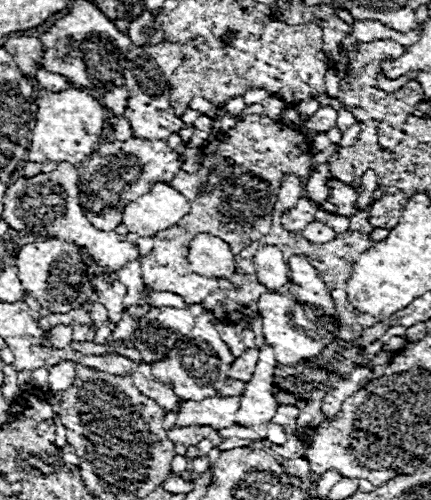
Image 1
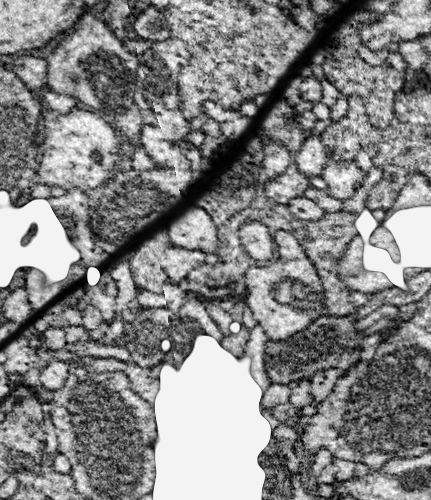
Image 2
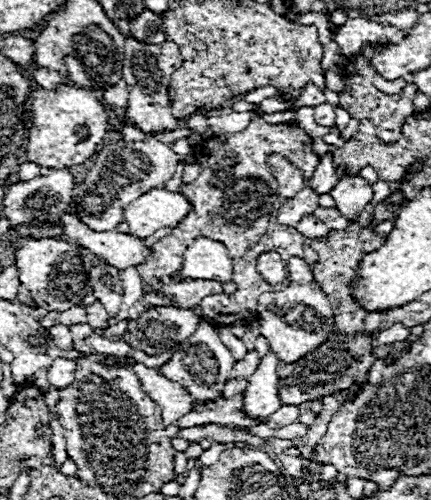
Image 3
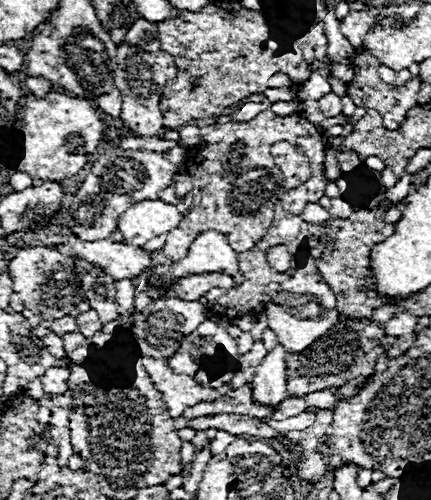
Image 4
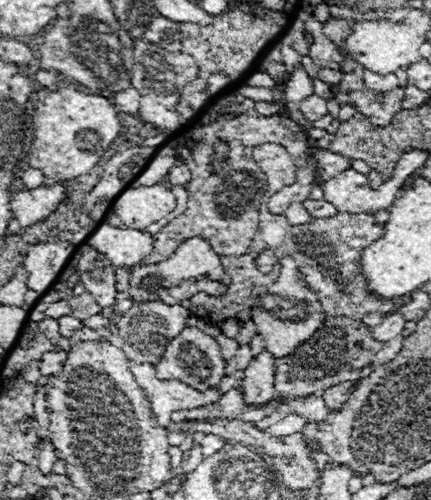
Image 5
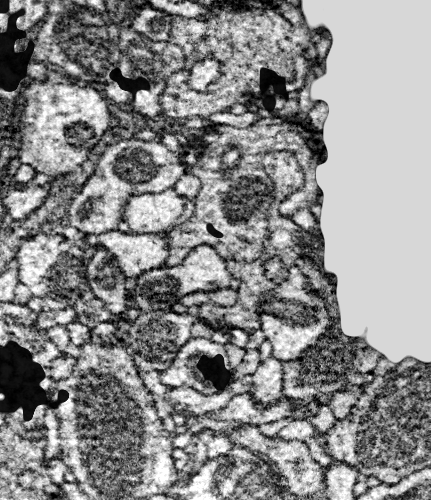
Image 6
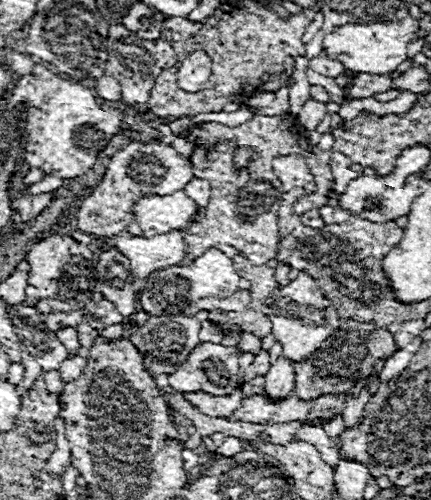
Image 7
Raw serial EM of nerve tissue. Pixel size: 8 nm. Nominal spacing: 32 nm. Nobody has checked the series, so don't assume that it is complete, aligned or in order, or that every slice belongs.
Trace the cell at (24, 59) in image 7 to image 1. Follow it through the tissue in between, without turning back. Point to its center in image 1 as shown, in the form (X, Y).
(52, 82)

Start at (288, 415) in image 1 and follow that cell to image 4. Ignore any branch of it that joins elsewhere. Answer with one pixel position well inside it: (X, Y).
(291, 407)

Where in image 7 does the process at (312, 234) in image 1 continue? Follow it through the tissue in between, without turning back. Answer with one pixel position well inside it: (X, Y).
(311, 219)

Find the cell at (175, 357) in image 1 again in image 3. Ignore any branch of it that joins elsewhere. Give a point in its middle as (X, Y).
(202, 364)

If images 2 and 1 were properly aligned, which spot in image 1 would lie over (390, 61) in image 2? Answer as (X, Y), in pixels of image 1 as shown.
(405, 89)

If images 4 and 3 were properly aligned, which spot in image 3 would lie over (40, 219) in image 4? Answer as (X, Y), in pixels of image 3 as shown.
(46, 210)

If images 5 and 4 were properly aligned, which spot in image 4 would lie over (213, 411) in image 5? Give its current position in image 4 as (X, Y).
(225, 406)

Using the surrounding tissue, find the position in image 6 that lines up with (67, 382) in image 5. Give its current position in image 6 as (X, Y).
(76, 389)

